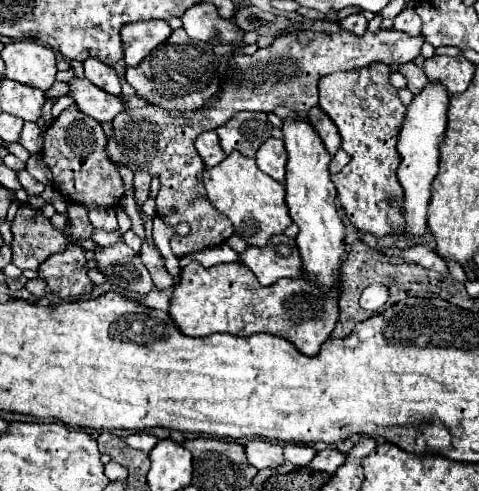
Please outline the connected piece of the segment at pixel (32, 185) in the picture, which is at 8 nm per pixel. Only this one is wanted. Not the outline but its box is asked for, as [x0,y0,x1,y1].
[17,169,45,195]

